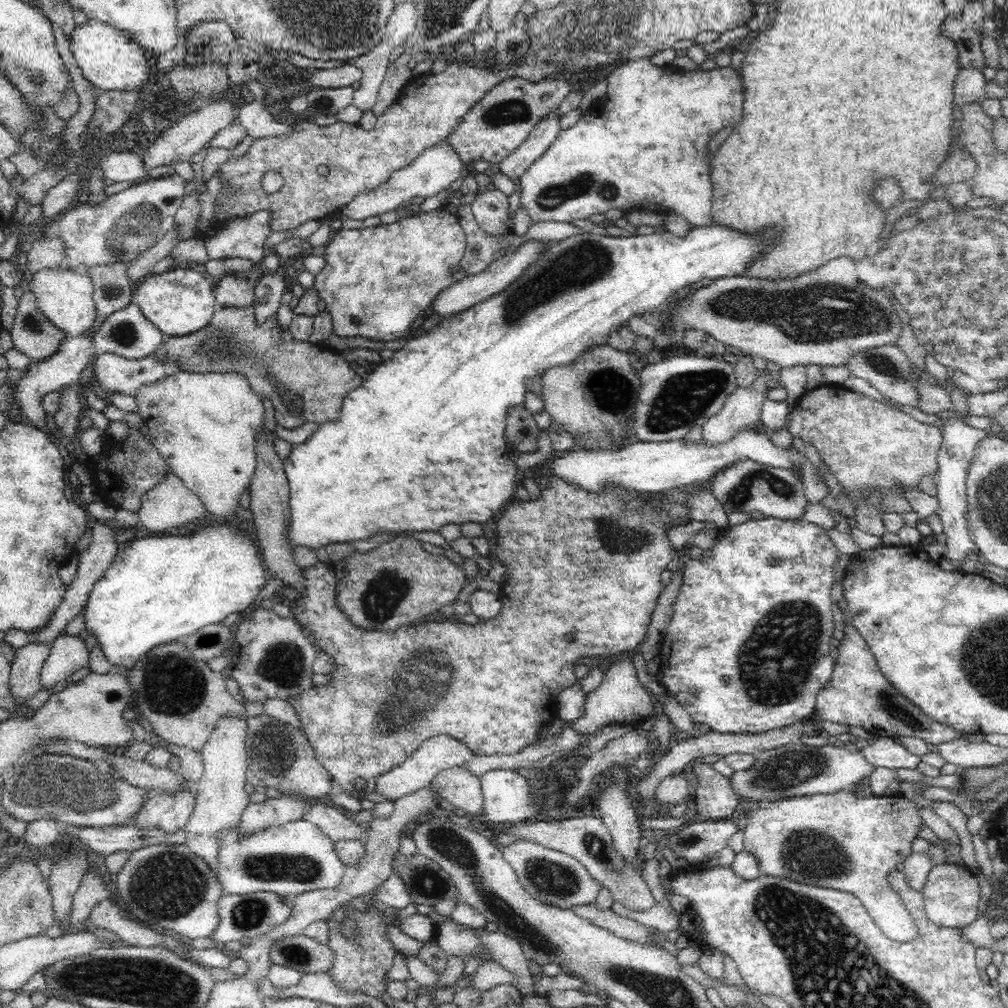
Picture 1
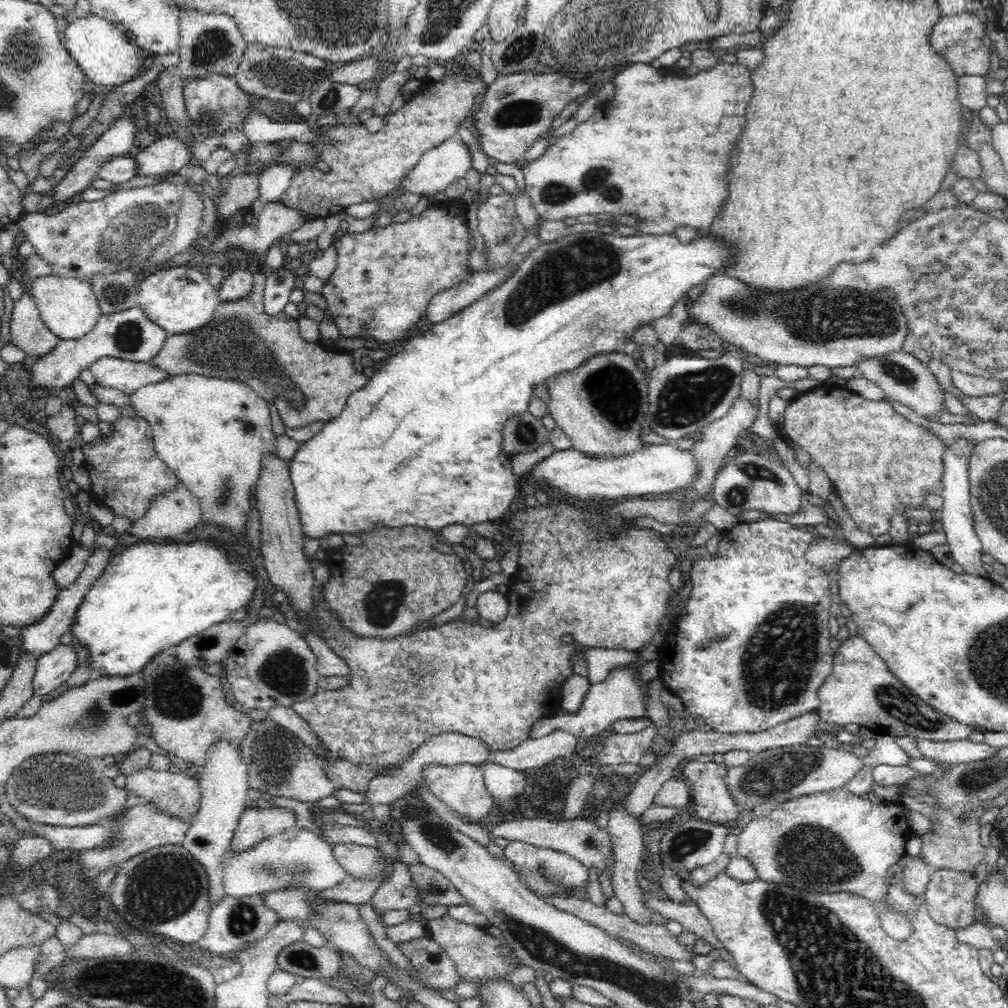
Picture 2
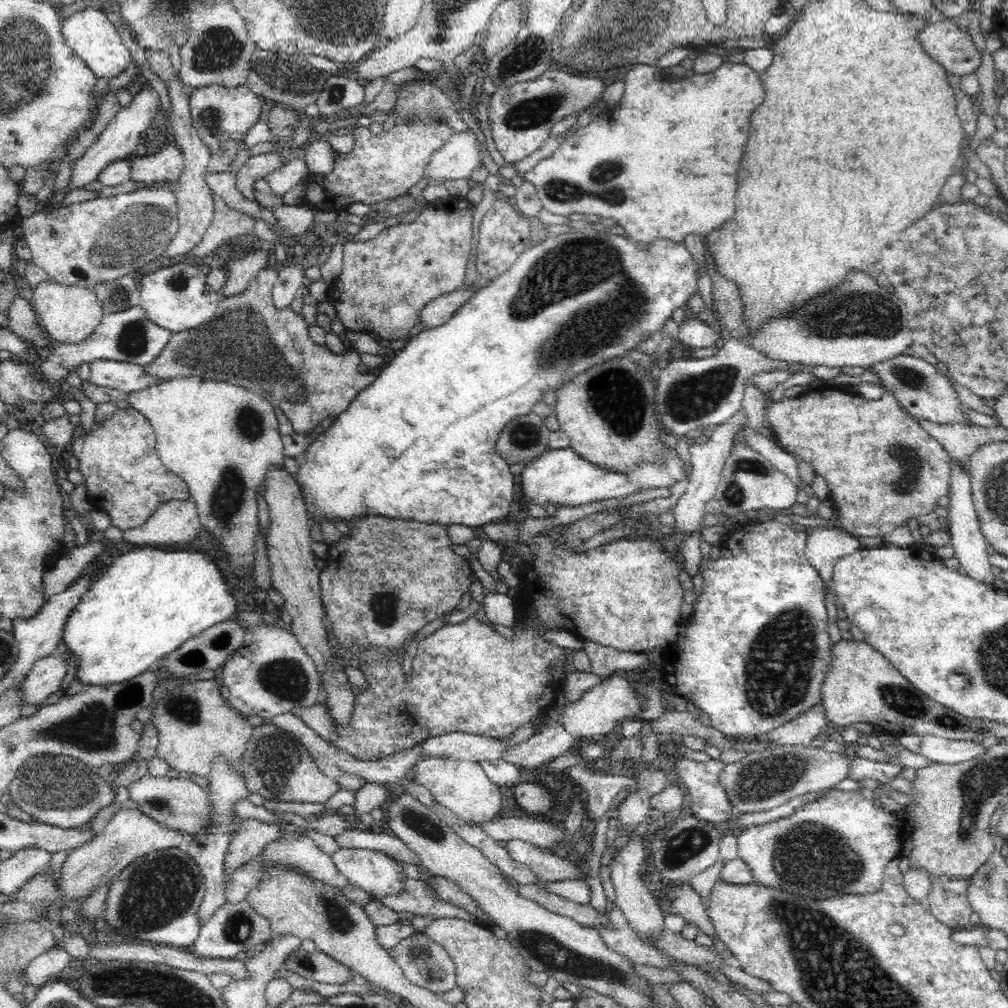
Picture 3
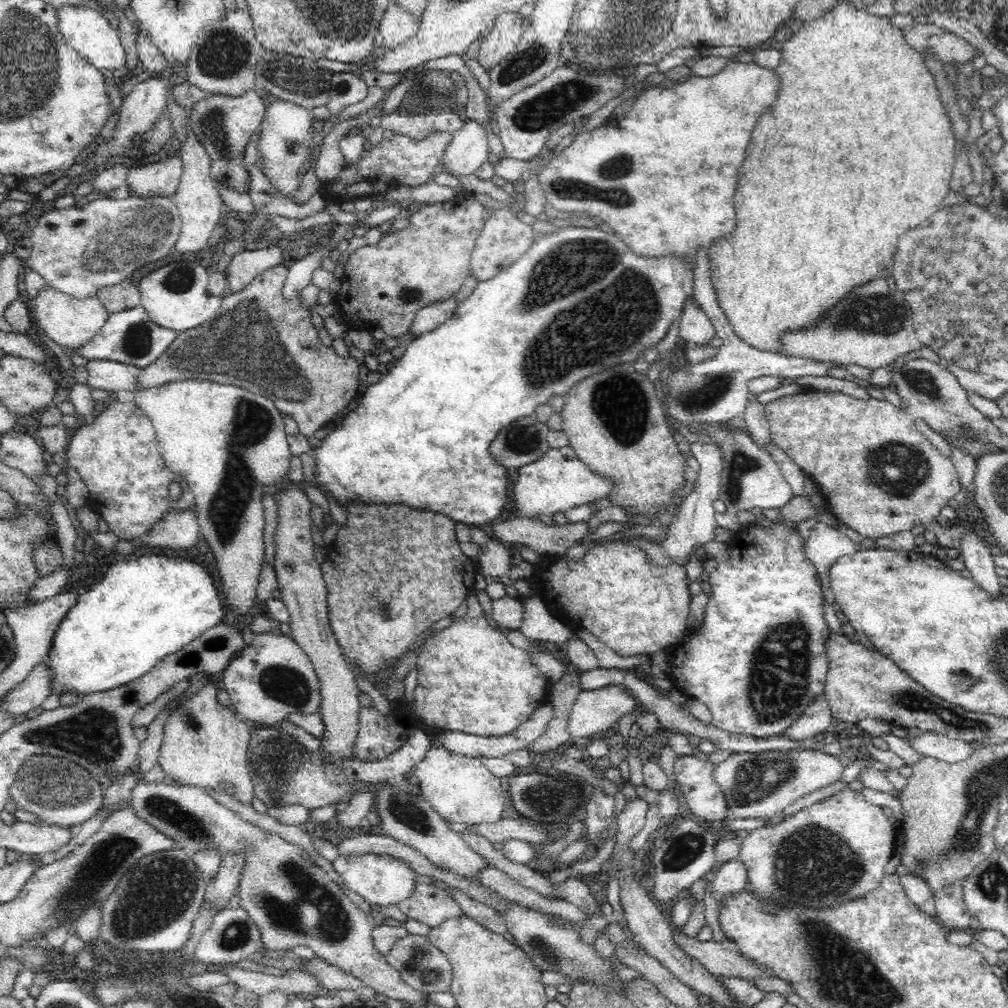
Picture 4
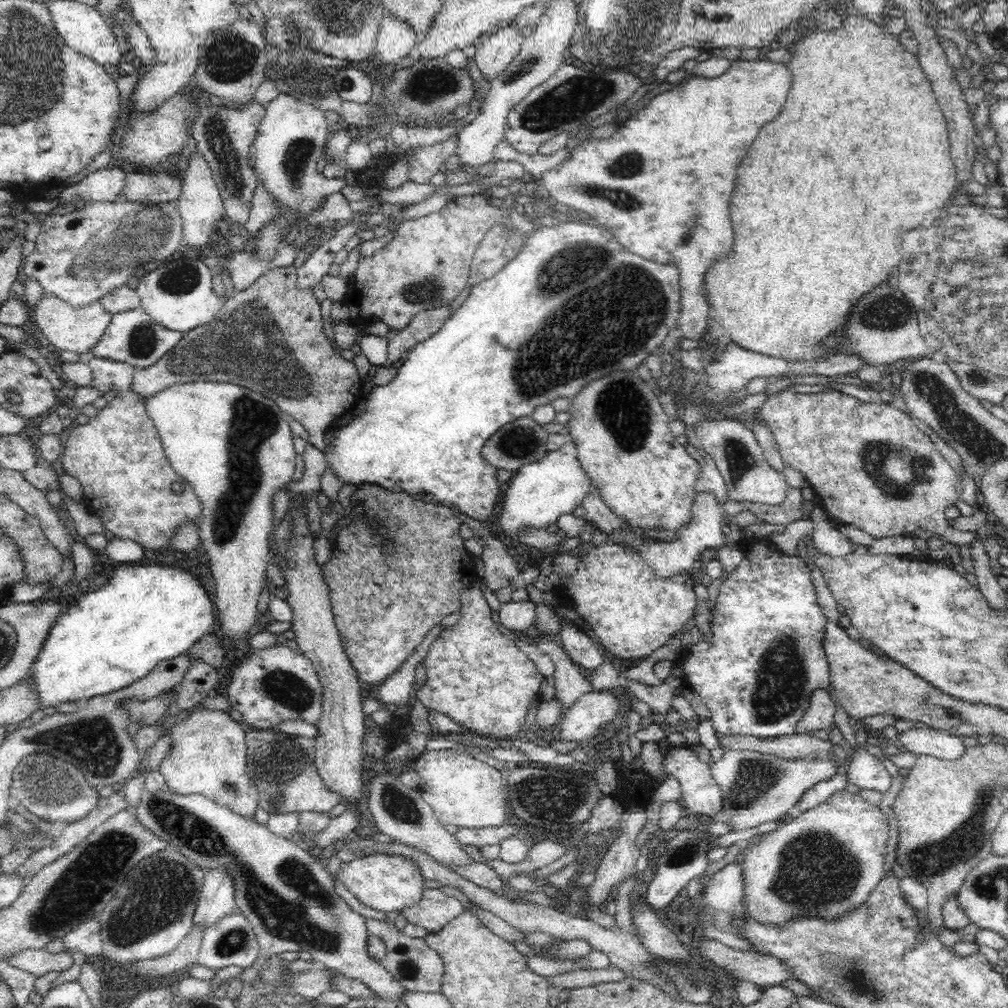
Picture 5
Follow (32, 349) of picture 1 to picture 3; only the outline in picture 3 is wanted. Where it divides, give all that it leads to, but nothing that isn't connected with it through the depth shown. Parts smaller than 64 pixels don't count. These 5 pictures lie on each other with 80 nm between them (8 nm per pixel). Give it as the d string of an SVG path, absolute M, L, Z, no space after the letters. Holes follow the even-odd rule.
M17 296L6 312L9 322L8 328L18 337L24 338L28 345L35 351L48 344L49 335L42 332L36 323L33 304Z

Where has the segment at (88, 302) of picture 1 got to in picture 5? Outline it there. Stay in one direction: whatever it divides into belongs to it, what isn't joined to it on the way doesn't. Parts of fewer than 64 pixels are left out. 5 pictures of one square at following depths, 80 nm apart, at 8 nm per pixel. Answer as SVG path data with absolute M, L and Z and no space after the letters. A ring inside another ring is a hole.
M44 294L35 306L34 318L48 342L58 350L66 350L78 354L91 352L91 348L102 338L106 327L110 324L110 314L101 301L90 303L85 307L73 307L53 294Z

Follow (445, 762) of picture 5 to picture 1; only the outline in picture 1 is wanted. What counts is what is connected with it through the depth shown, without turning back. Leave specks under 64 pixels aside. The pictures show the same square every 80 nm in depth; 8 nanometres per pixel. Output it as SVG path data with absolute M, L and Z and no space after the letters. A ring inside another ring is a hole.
M465 765L438 771L429 786L440 792L441 800L464 810L468 817L477 816L483 809L483 792L479 777Z

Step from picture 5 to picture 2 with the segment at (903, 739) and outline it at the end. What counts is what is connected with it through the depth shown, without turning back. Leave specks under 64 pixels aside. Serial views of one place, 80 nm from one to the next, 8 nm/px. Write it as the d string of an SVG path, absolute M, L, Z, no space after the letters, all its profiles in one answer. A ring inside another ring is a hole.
M921 739L918 741L918 750L922 752L924 758L934 761L939 765L963 764L964 762L974 762L974 760L984 760L990 758L998 752L998 748L982 744L974 744L969 739L958 741L930 741Z

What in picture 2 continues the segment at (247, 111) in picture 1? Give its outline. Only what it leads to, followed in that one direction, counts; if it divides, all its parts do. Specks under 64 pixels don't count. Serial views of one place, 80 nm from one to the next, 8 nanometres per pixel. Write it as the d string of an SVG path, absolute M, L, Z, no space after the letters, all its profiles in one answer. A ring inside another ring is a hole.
M254 110L248 115L243 132L248 143L254 142L279 142L284 138L290 138L304 143L316 142L316 135L312 133L312 126L308 123L297 124L290 120L288 123L274 122L265 114L259 114Z

